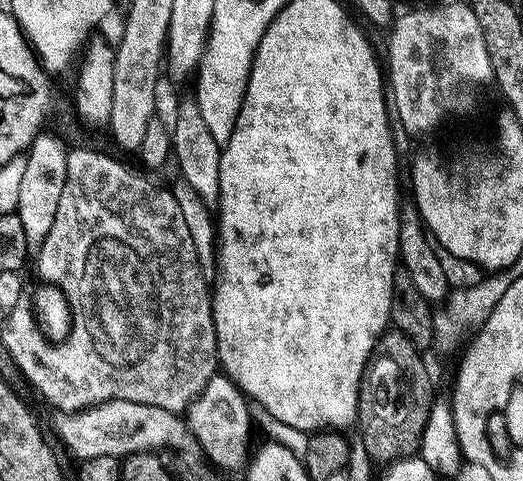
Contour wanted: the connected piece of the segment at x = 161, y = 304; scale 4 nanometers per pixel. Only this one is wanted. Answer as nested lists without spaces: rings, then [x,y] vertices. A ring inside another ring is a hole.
[[[69,148],[66,159],[66,181],[62,187],[62,197],[58,199],[58,211],[54,214],[54,227],[50,227],[50,235],[38,247],[40,253],[36,257],[36,269],[40,272],[41,282],[56,285],[61,289],[70,307],[78,307],[76,297],[102,297],[104,305],[134,305],[134,333],[136,333],[136,387],[132,387],[130,401],[142,403],[144,406],[162,407],[177,415],[183,414],[188,406],[196,400],[196,396],[203,391],[206,383],[217,376],[218,362],[216,360],[216,328],[212,322],[212,295],[210,281],[199,265],[199,257],[195,253],[194,241],[190,237],[186,219],[183,218],[185,209],[180,206],[177,194],[166,189],[159,189],[152,181],[143,177],[143,172],[135,173],[128,165],[98,153],[94,149]]]

